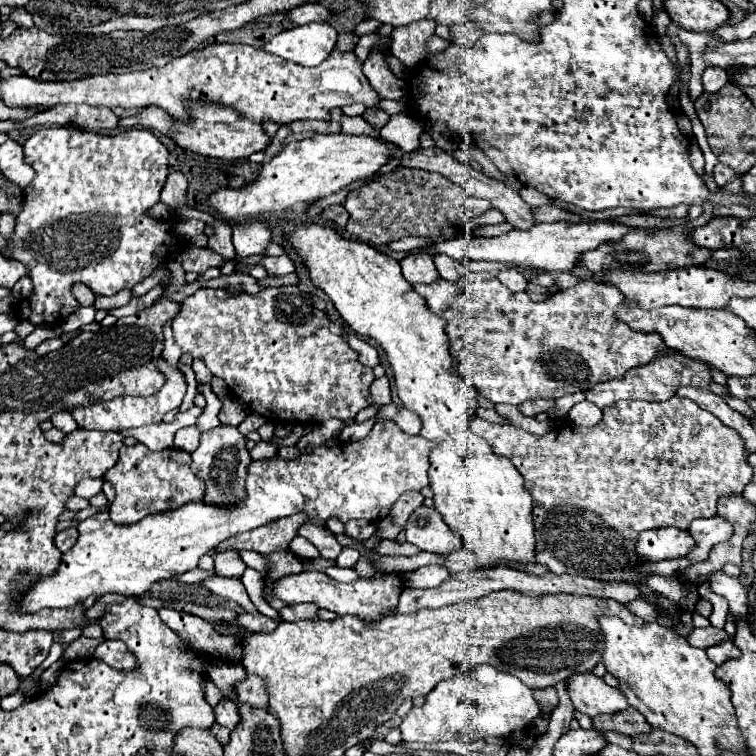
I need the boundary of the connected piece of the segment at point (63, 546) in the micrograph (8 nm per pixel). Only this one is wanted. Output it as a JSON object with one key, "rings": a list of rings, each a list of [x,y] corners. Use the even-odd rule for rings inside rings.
{"rings":[[[68,528],[68,530],[58,532],[58,536],[56,536],[56,546],[58,546],[62,552],[66,552],[66,550],[70,550],[70,548],[76,544],[76,540],[78,540],[78,530],[76,530],[76,528]]]}

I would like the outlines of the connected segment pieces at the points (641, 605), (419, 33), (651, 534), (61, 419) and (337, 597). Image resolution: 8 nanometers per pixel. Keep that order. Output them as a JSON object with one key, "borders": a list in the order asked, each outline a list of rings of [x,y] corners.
{"borders":[[[[634,600],[634,602],[628,602],[624,604],[632,614],[644,618],[644,620],[656,620],[656,608],[644,600]]],[[[422,20],[408,28],[400,26],[392,32],[390,54],[396,56],[404,66],[412,68],[426,60],[426,44],[434,36],[436,22]]],[[[670,526],[670,528],[640,532],[636,542],[636,554],[640,558],[670,560],[670,558],[684,558],[692,546],[694,540],[686,530]]],[[[62,412],[62,414],[54,414],[52,418],[52,424],[56,426],[56,428],[60,428],[62,432],[74,432],[78,426],[76,426],[76,422],[72,420],[72,416],[68,416],[68,412]]],[[[300,572],[300,574],[290,574],[282,576],[278,580],[272,580],[268,590],[264,590],[264,598],[280,598],[286,604],[300,604],[300,602],[314,602],[318,608],[328,608],[334,610],[336,614],[356,614],[366,622],[378,620],[380,616],[390,614],[390,610],[398,604],[398,596],[402,592],[402,582],[396,574],[386,574],[380,580],[358,580],[354,584],[342,584],[332,580],[324,572]]]]}

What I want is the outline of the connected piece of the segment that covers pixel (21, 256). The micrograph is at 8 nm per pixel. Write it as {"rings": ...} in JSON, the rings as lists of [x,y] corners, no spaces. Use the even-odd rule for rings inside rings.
{"rings":[[[74,126],[44,128],[26,140],[24,154],[26,162],[36,170],[36,178],[24,190],[24,208],[16,216],[16,232],[6,256],[26,264],[34,292],[18,304],[18,318],[34,326],[60,324],[78,308],[70,292],[74,282],[84,282],[94,294],[112,296],[122,288],[132,288],[154,272],[154,254],[170,238],[172,228],[146,216],[146,210],[160,200],[160,190],[168,176],[168,148],[150,130],[130,128],[130,132],[112,136]]]}

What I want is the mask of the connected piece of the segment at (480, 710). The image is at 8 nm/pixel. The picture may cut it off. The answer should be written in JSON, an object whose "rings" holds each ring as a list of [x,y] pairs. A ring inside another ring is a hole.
{"rings":[[[488,664],[476,666],[472,672],[462,672],[450,680],[440,682],[428,696],[424,706],[412,708],[402,724],[402,740],[406,742],[448,742],[454,738],[470,736],[472,740],[484,738],[510,738],[514,732],[526,730],[540,714],[540,706],[532,690],[516,676],[500,672]]]}

